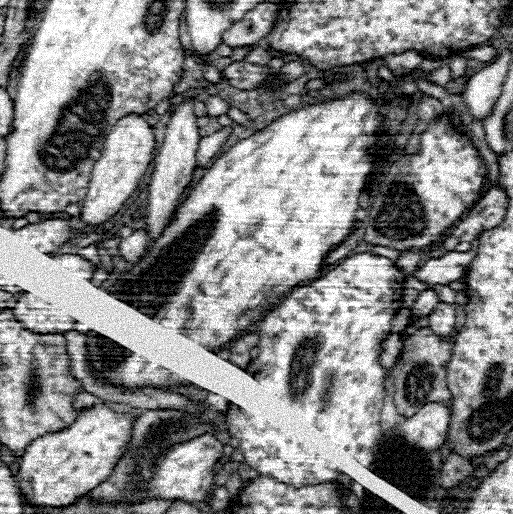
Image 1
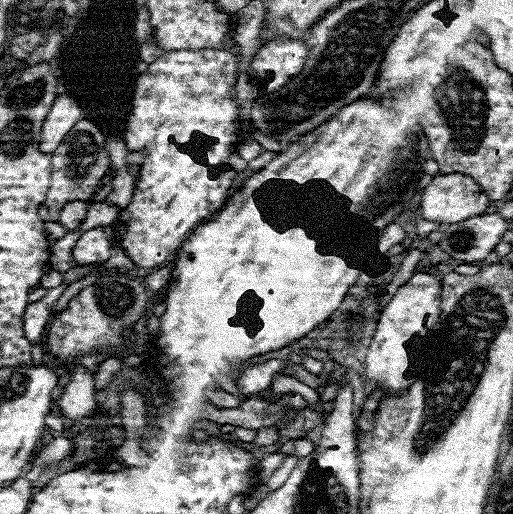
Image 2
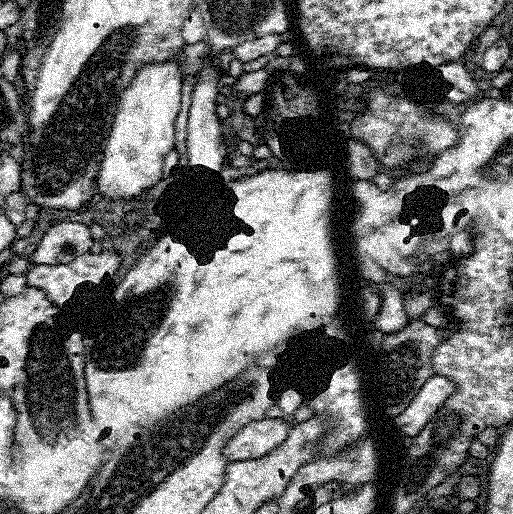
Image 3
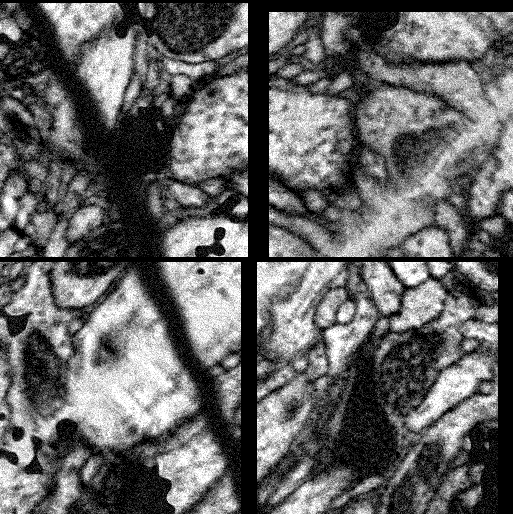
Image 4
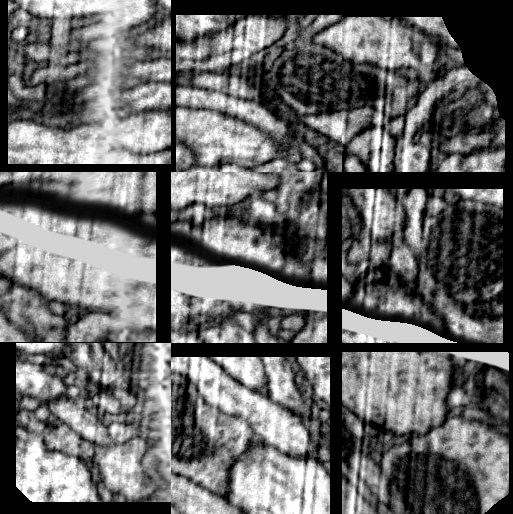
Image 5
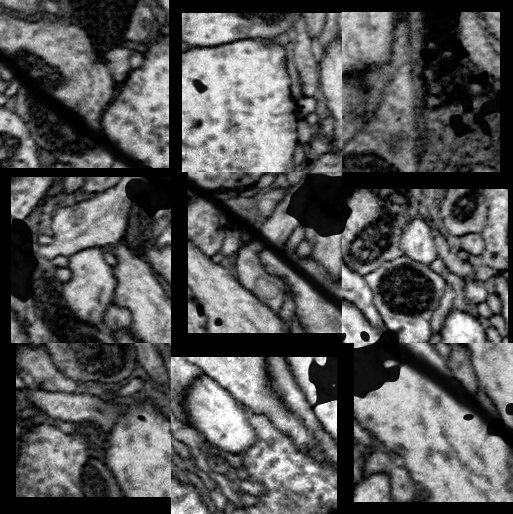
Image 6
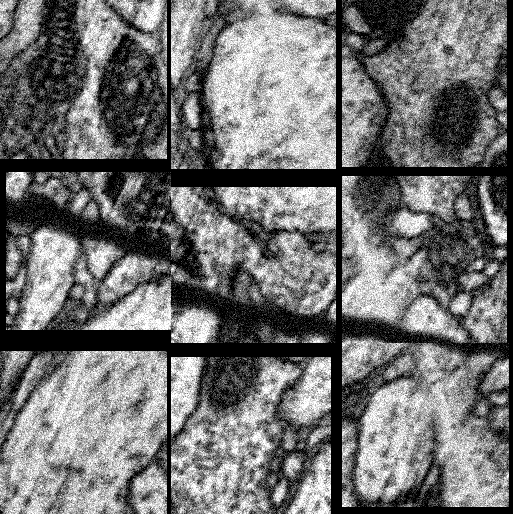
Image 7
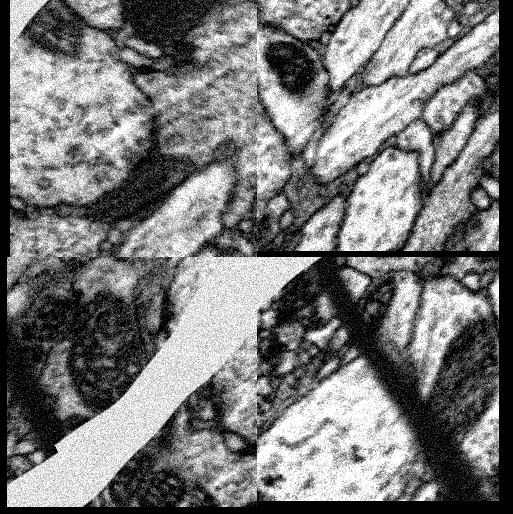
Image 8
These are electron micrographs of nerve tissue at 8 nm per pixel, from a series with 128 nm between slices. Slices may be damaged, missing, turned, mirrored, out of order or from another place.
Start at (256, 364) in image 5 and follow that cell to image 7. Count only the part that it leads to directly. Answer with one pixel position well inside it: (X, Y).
(216, 469)

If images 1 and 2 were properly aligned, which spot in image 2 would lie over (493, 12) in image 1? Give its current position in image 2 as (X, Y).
(48, 506)

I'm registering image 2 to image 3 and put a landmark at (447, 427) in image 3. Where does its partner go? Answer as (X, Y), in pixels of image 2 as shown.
(26, 117)

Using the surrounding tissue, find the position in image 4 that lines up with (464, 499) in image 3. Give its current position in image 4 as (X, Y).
(456, 505)

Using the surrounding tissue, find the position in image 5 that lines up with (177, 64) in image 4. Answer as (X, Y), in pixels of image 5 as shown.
(378, 446)

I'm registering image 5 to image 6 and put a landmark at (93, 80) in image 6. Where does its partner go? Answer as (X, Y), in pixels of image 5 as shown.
(481, 326)

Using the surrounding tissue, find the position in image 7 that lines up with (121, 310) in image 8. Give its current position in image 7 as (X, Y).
(149, 71)

